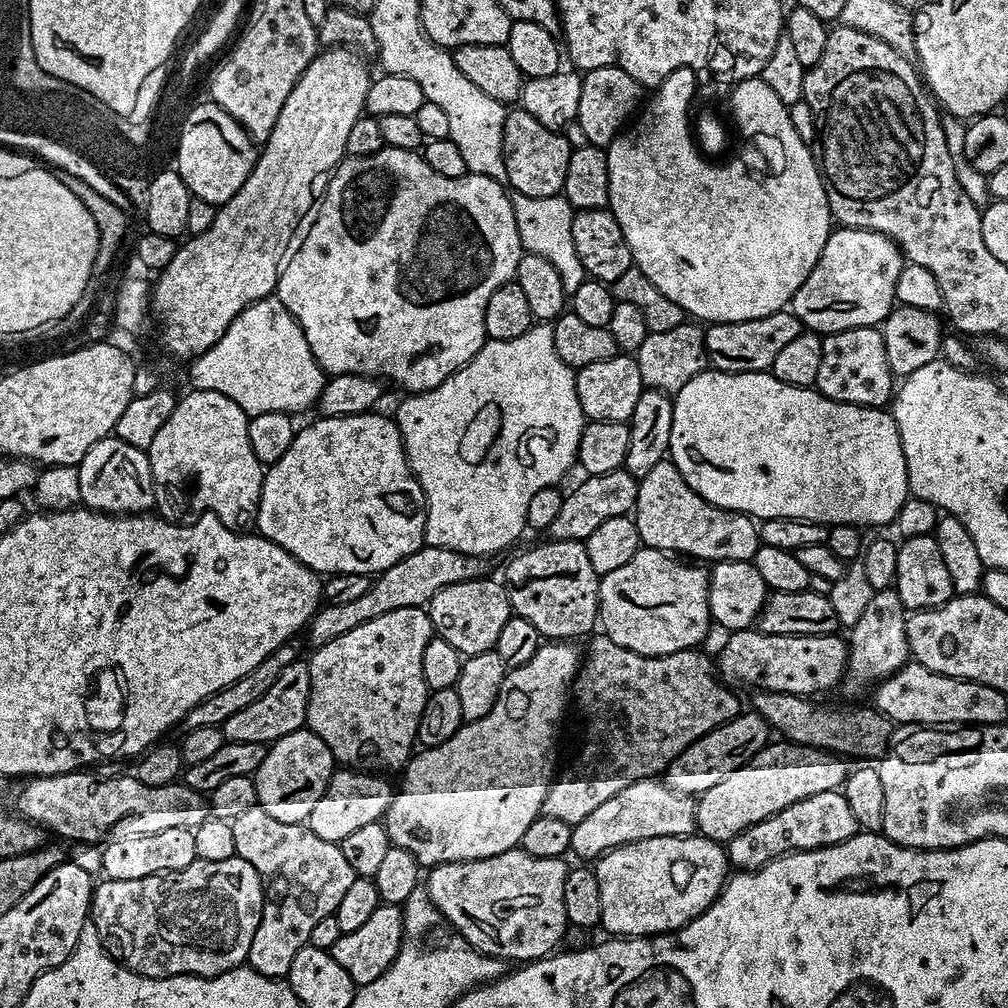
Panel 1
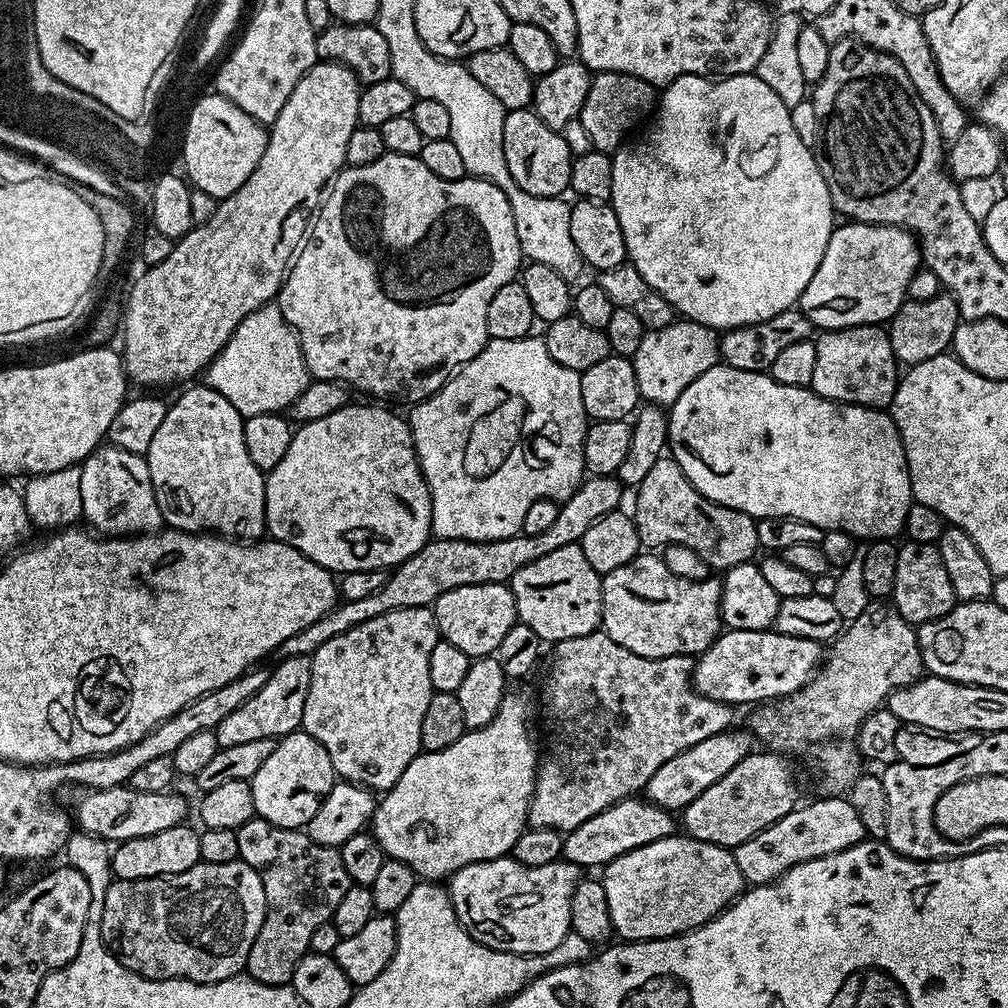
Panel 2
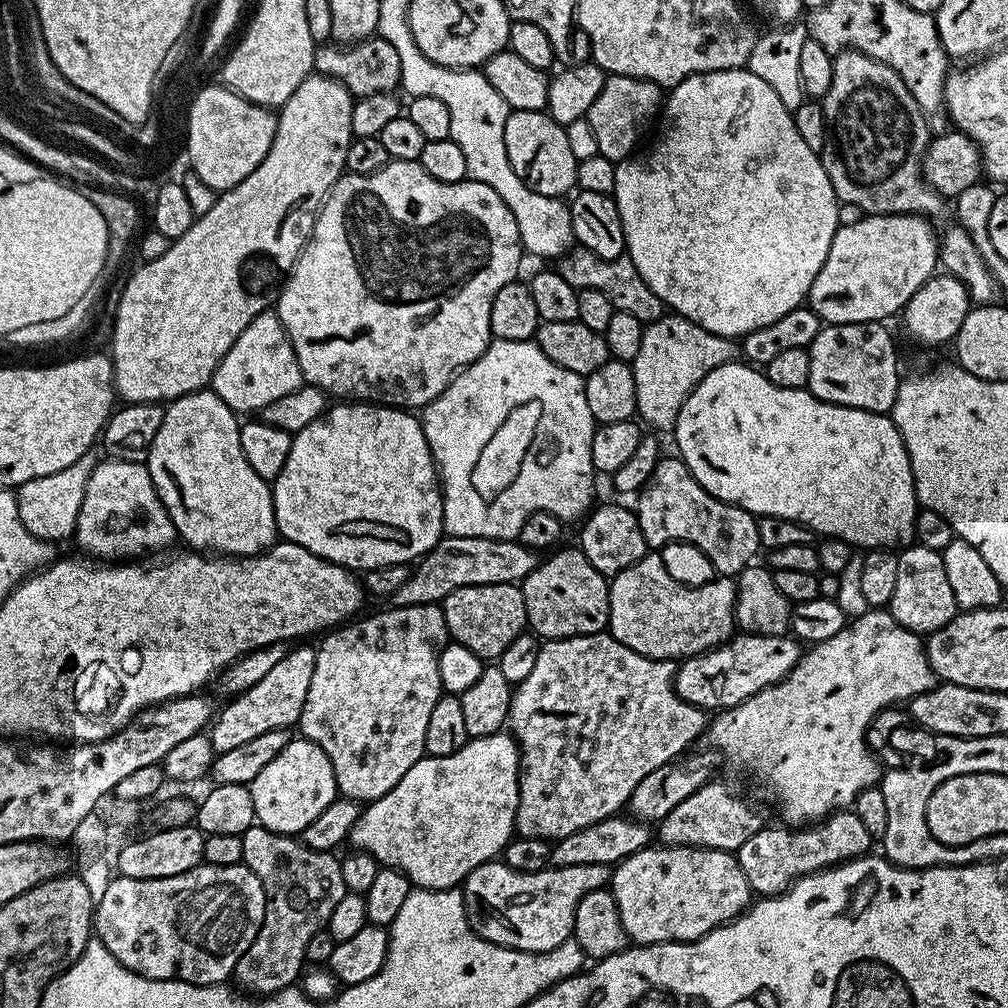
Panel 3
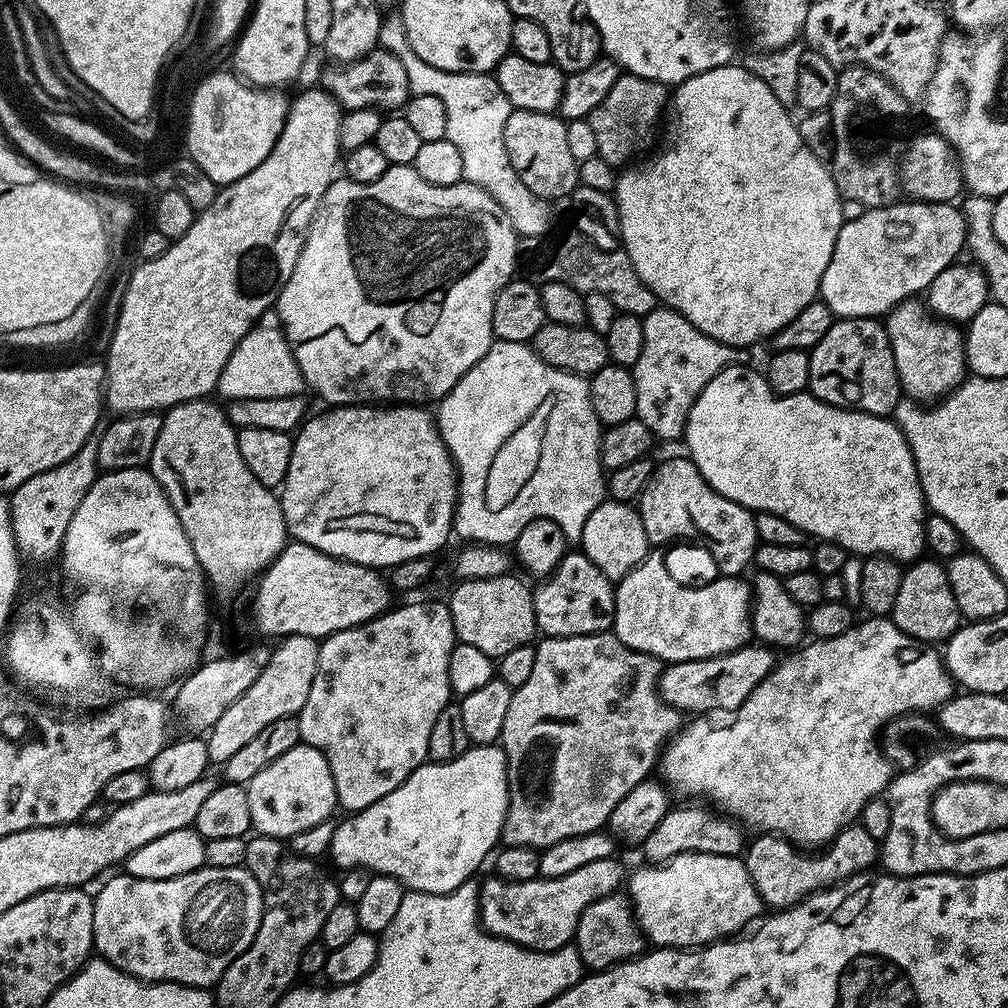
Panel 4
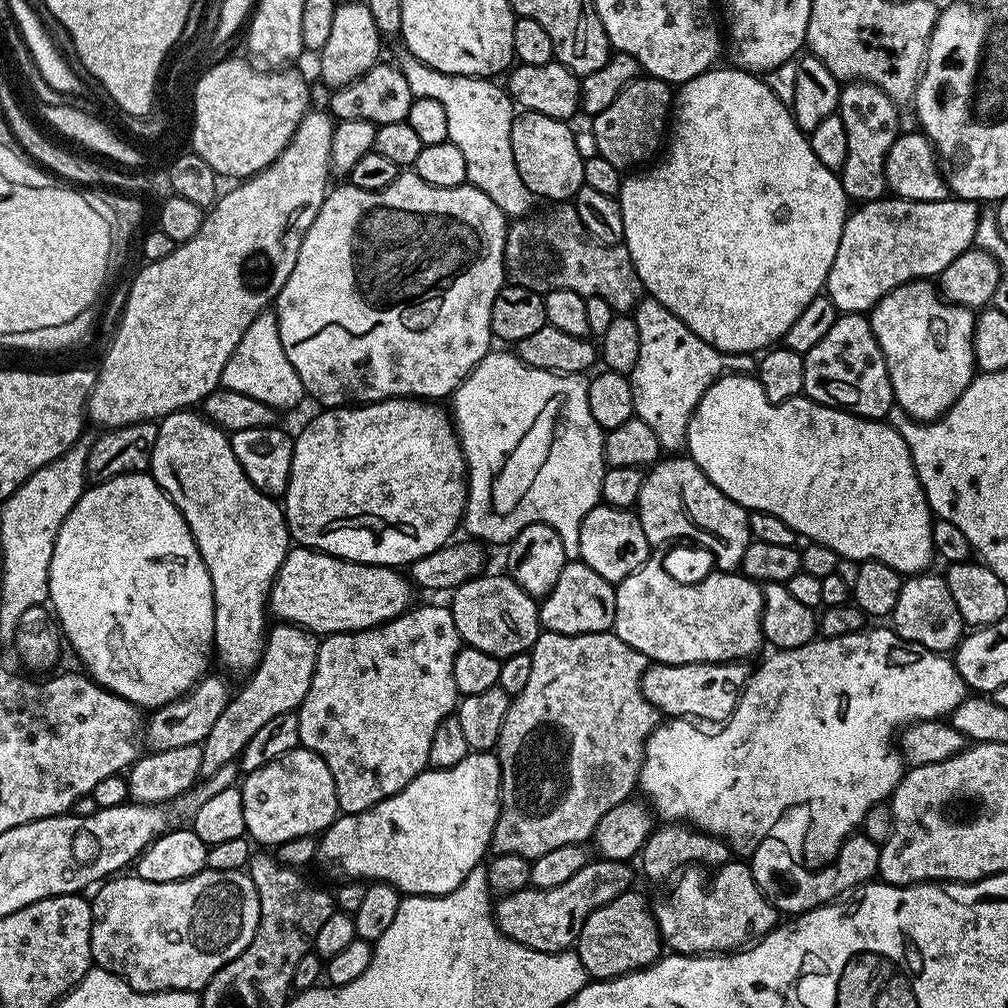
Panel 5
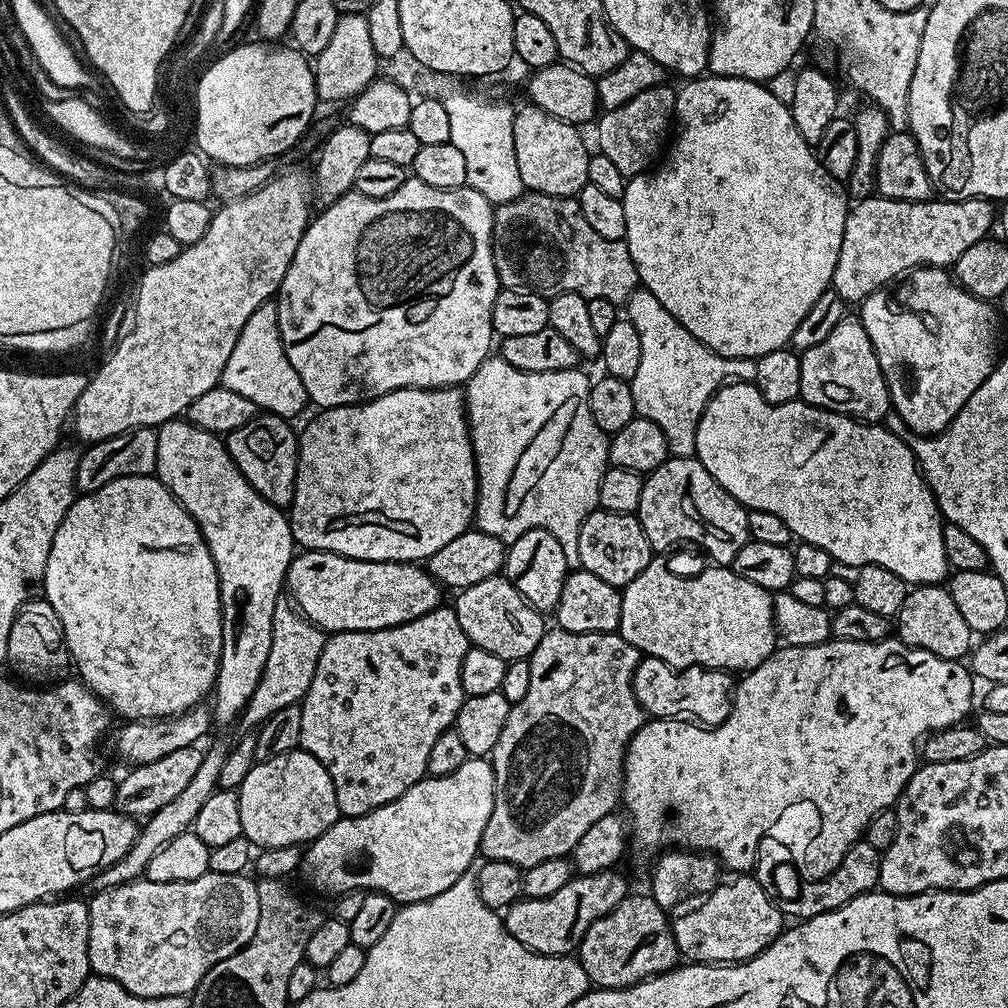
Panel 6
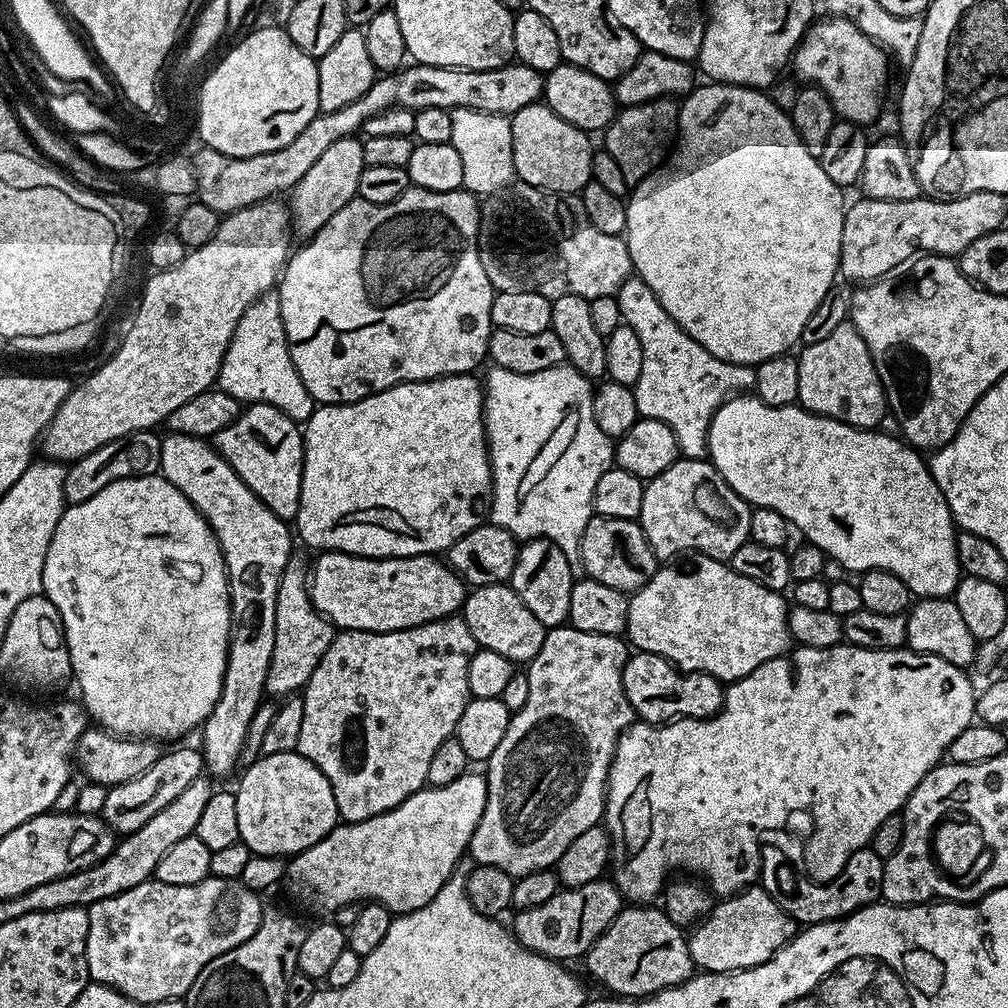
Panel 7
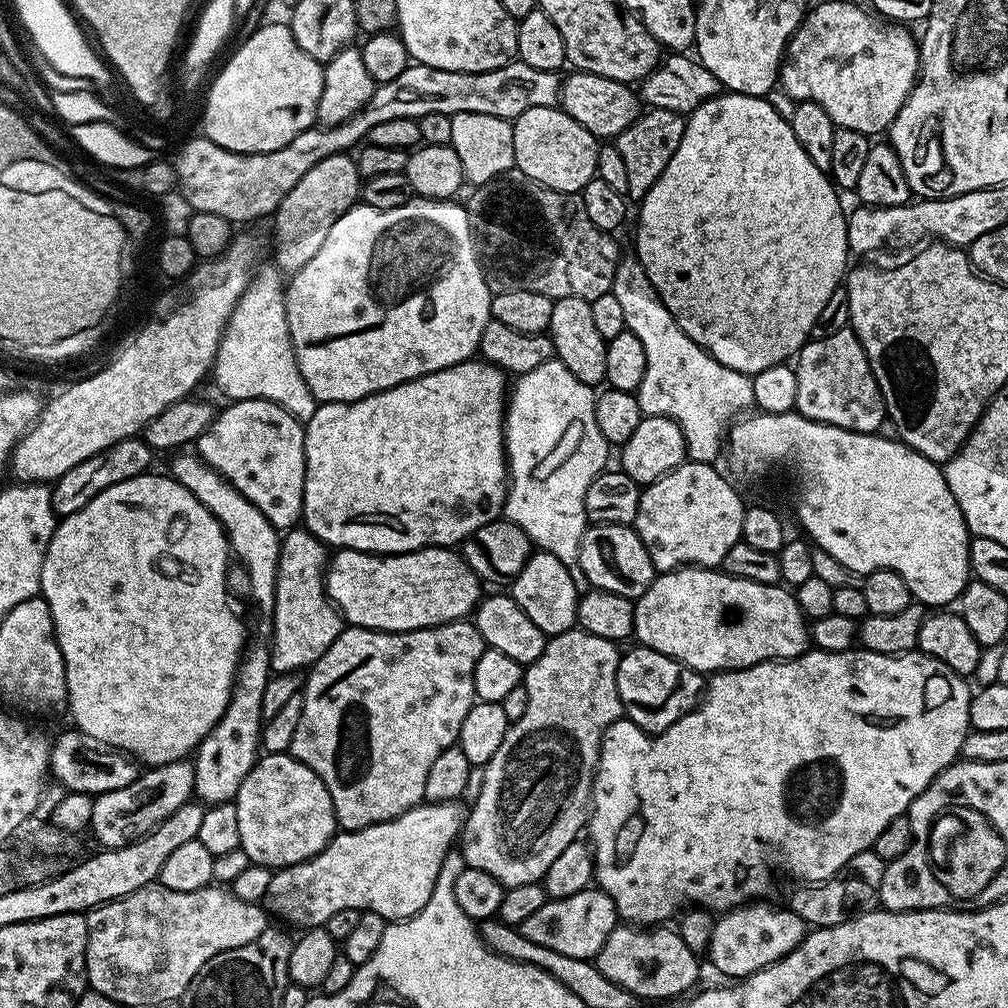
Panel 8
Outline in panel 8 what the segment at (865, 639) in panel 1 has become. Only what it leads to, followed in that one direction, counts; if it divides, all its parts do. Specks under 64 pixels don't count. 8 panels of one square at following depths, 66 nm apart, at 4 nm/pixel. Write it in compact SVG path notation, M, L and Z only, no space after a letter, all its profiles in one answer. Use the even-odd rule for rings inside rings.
M809 650L792 660L767 660L749 668L733 668L731 672L715 673L707 681L706 695L696 708L678 718L678 722L674 722L674 726L665 732L649 734L630 719L615 720L608 725L600 740L600 757L592 779L592 807L586 825L586 836L596 863L595 883L614 902L617 917L621 921L632 926L660 926L689 906L723 914L730 908L739 908L741 904L750 904L767 897L764 895L772 884L772 872L768 869L768 844L780 844L785 870L797 876L800 882L814 885L837 876L846 862L854 858L854 854L869 851L878 834L882 834L882 830L886 830L894 818L907 813L914 798L918 798L918 794L922 794L926 786L930 786L930 782L942 774L942 770L957 763L962 742L970 731L973 689L968 688L968 684L965 677L919 650L904 652L900 656L863 650Z

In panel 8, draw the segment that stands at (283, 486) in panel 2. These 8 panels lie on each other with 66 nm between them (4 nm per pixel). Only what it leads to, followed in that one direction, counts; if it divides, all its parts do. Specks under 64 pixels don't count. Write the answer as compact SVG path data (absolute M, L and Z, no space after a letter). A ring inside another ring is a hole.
M473 358L450 366L446 370L431 372L413 380L402 382L385 392L356 400L353 404L321 403L304 430L304 479L303 527L314 533L323 544L333 549L353 548L369 554L407 554L419 548L456 546L474 530L501 519L504 500L508 497L508 462L504 451L504 413L506 411L506 373L485 360Z

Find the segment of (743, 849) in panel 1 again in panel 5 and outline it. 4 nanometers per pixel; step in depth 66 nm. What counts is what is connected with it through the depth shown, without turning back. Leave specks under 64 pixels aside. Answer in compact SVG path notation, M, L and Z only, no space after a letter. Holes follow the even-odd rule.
M863 834L848 836L846 842L842 842L836 857L828 864L805 866L803 863L796 862L793 868L786 869L784 876L776 880L776 856L786 855L787 847L789 848L789 845L781 837L771 835L758 842L758 846L750 853L754 882L760 887L764 897L772 901L781 913L809 912L823 904L831 904L833 900L847 896L852 889L877 879L880 845L870 842L870 838L866 838Z

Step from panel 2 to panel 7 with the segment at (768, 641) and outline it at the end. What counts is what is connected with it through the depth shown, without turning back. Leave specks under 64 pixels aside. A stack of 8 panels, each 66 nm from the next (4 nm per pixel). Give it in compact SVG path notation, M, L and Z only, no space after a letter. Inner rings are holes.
M633 651L628 657L622 686L633 713L643 723L661 725L681 718L703 720L715 716L724 704L725 685L705 672L686 672L653 652Z

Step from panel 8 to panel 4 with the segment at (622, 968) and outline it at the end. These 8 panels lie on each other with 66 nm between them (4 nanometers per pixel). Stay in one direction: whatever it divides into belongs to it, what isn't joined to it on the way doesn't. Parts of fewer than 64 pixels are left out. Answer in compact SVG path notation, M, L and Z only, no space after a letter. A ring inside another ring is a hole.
M623 891L611 892L598 902L590 902L578 918L574 943L580 952L585 969L603 970L619 964L621 960L632 960L645 951L646 941L640 931L640 923L632 913L632 902Z

